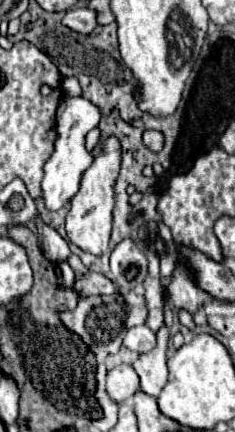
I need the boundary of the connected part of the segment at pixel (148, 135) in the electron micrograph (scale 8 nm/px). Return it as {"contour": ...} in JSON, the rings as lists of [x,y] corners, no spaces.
{"contour":[[[146,130],[142,134],[142,144],[152,152],[160,152],[164,146],[164,134],[158,130]]]}

